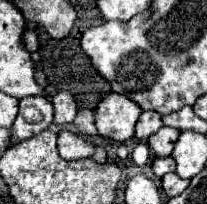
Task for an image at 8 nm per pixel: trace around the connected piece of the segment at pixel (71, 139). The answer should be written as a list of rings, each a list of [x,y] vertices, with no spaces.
[[[61,130],[59,138],[57,138],[57,148],[59,154],[67,160],[79,160],[79,158],[91,158],[95,152],[95,146],[91,142],[87,142],[83,136]]]

